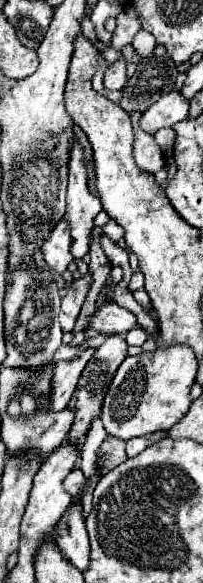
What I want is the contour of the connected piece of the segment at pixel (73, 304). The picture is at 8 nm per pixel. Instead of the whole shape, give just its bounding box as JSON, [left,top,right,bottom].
[58,273,92,333]

